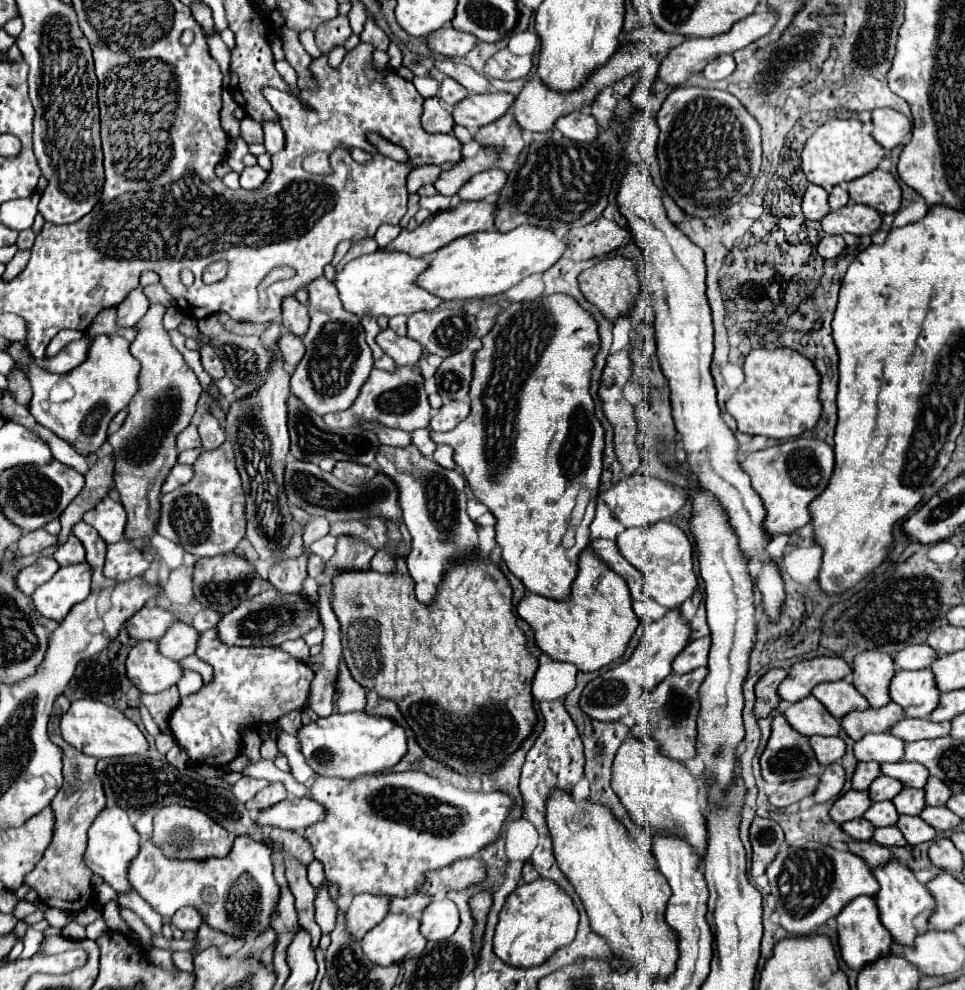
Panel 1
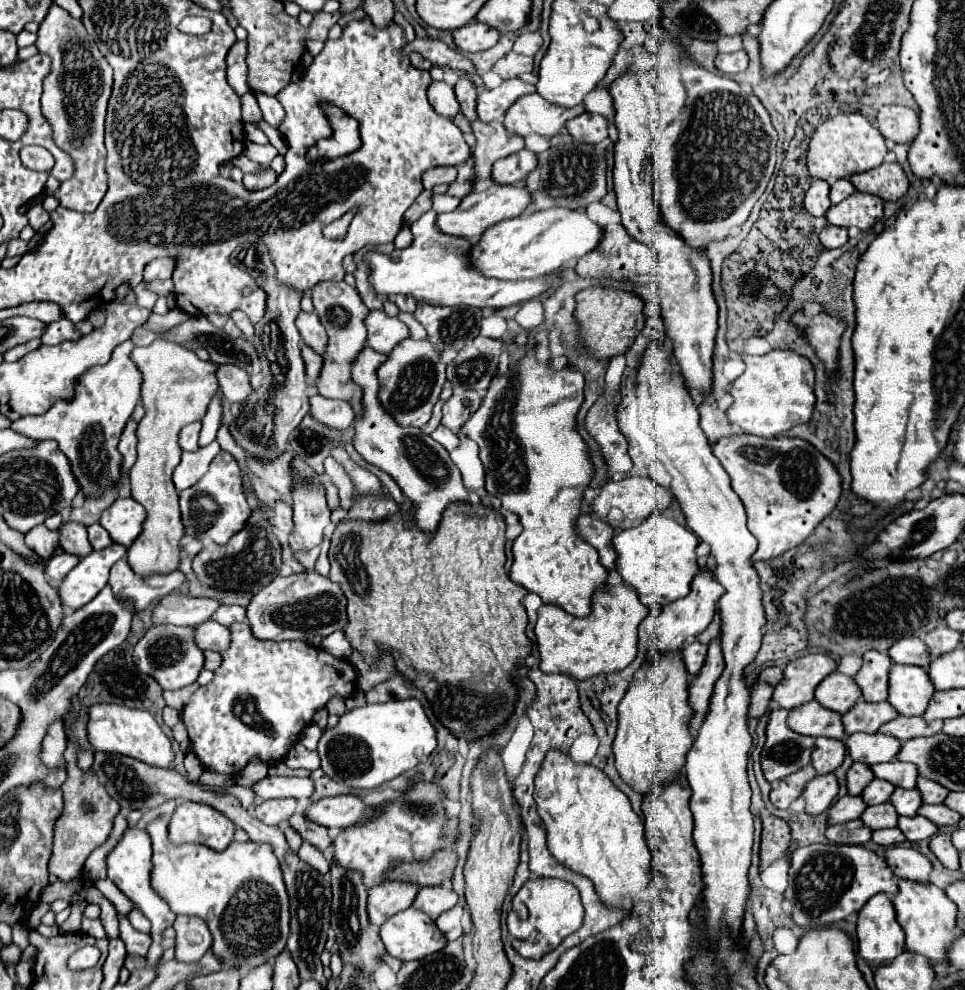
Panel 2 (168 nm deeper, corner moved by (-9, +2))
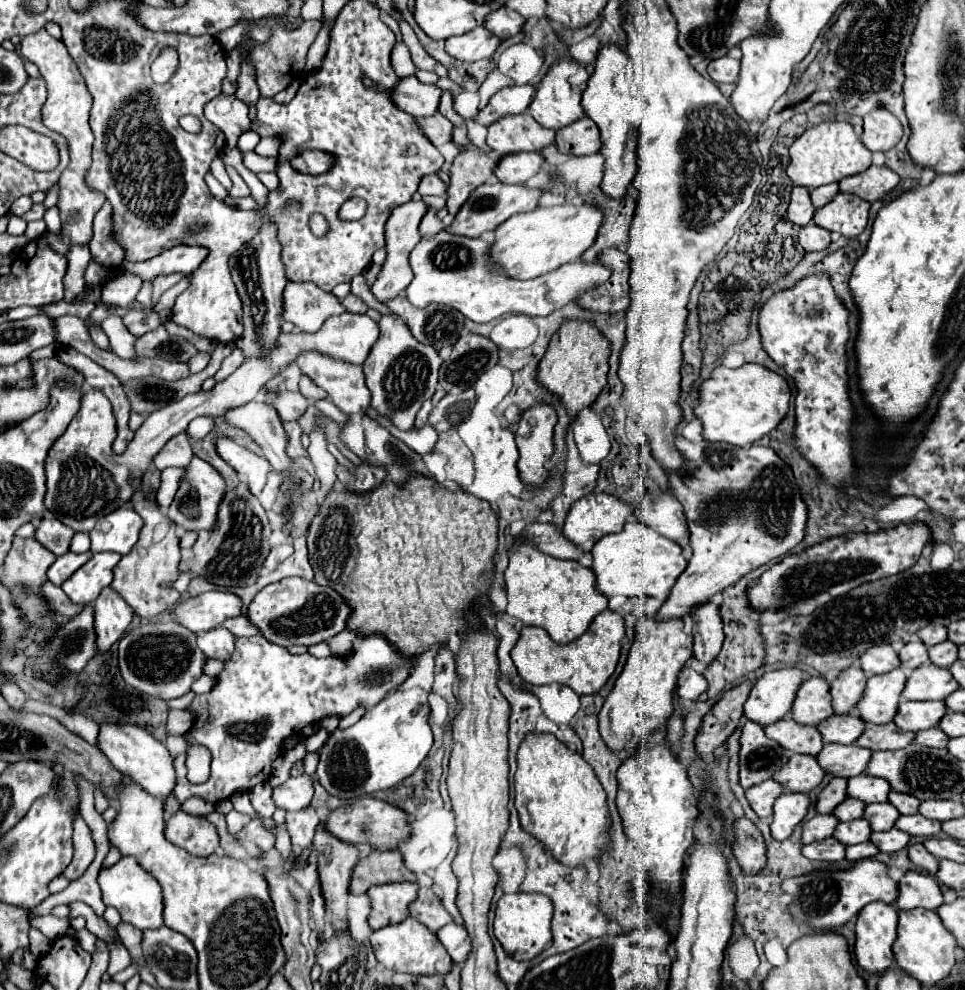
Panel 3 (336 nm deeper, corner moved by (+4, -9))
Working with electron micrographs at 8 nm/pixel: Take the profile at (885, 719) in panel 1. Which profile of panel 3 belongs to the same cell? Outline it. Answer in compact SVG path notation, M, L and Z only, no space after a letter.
M849 713L849 715L831 715L829 719L821 721L817 725L823 743L841 743L841 745L851 745L857 741L857 737L861 735L865 723Z

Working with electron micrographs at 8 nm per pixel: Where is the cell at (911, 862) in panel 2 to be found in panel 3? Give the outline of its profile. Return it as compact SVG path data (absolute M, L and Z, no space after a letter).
M909 871L899 881L897 907L901 911L911 911L917 907L937 911L941 905L943 905L943 895L941 895L941 889L939 889L933 875Z

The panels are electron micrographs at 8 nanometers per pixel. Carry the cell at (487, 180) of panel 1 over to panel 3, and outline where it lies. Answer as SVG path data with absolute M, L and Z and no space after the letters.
M541 151L537 153L513 153L505 155L497 167L495 175L503 183L513 183L513 185L523 185L527 179L537 175L545 165L545 157Z

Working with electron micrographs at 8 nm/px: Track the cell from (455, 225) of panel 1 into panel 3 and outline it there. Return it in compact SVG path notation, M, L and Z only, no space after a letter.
M501 181L493 185L481 185L471 195L469 201L459 209L453 223L447 227L449 233L465 235L465 237L481 237L485 231L497 229L503 221L507 221L515 213L527 213L539 205L539 197L543 195L541 189L529 189L525 185L505 185Z

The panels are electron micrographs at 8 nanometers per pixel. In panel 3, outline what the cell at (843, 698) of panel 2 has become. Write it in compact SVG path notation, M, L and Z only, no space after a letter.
M807 677L795 695L791 719L801 725L819 725L825 717L833 715L829 683L823 677Z

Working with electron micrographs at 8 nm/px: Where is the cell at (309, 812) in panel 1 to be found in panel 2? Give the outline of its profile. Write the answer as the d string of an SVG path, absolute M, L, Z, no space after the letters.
M330 796L314 802L304 810L310 822L318 822L330 830L344 830L372 816L372 808L362 804L356 796Z

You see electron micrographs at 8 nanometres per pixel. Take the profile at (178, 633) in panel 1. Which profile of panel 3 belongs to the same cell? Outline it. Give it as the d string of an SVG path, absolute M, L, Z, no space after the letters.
M217 627L207 633L201 633L197 639L199 649L209 659L219 659L219 661L225 661L233 655L233 643L235 643L235 635L227 633L225 627Z

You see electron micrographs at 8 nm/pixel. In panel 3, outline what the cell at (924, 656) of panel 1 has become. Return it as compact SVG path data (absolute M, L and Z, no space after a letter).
M875 645L859 657L859 665L865 671L865 675L871 677L871 675L881 675L901 667L901 661L889 645Z

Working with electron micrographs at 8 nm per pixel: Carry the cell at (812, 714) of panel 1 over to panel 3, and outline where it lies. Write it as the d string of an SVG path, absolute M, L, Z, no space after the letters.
M791 717L779 719L777 723L765 727L765 735L773 741L777 741L783 749L791 753L805 753L805 755L817 755L823 749L821 735L815 727L799 725L791 721Z

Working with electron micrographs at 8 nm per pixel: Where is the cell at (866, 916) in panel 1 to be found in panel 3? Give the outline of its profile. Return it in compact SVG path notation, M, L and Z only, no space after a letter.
M869 903L855 923L855 959L869 973L883 973L893 963L893 941L897 939L899 911L887 903Z

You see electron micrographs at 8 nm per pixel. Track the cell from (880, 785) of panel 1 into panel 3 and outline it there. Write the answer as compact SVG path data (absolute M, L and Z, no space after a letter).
M847 797L843 803L839 803L839 805L835 807L833 815L835 815L839 821L853 821L853 819L861 819L861 817L863 817L863 809L865 809L865 803Z

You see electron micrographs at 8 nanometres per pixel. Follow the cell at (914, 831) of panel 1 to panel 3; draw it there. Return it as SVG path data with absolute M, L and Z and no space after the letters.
M889 829L889 831L881 831L881 833L873 833L869 837L869 841L873 845L877 845L877 849L881 849L883 853L893 853L903 849L909 843L909 835L899 831L899 829Z

